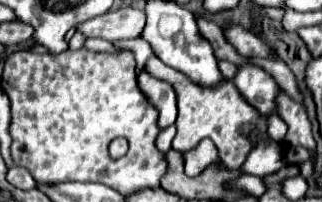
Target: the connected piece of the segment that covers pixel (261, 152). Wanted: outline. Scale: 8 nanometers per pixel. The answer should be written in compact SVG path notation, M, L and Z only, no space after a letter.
M259 142L251 150L251 154L249 154L245 166L241 166L241 170L245 170L247 174L255 174L255 176L269 176L269 174L279 172L283 166L285 166L283 150L273 144L269 146L269 144Z

